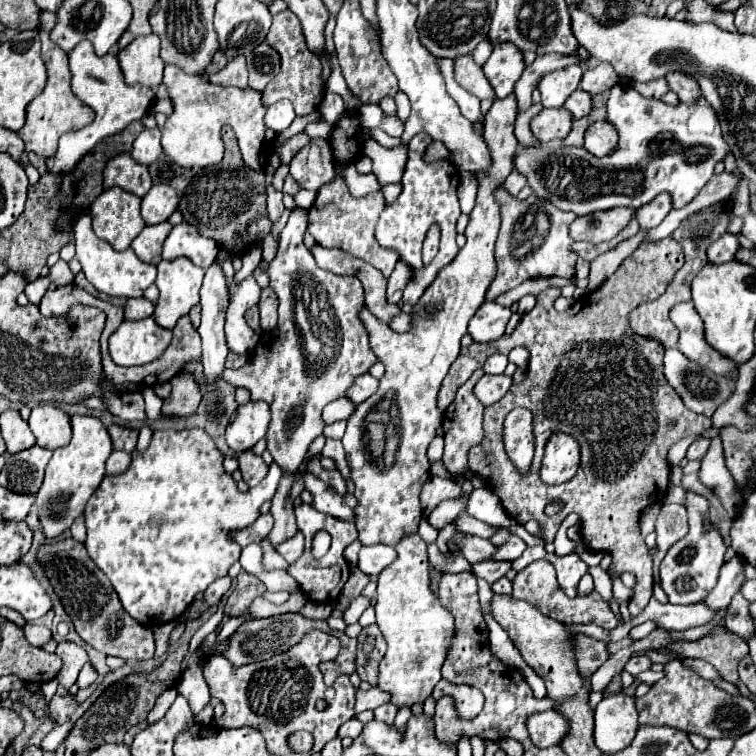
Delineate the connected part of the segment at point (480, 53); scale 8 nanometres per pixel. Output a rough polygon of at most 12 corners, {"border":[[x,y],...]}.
{"border":[[487,38],[477,44],[473,58],[477,64],[485,64],[491,56],[491,44]]}

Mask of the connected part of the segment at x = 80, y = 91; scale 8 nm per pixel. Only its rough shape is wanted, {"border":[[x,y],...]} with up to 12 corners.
{"border":[[83,40],[71,90],[95,120],[59,138],[49,172],[71,172],[103,138],[141,120],[155,98],[125,84],[113,54]]}

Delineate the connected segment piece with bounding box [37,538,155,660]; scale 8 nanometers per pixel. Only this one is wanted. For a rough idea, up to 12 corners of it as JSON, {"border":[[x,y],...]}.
{"border":[[73,538],[39,548],[77,634],[107,656],[149,660],[153,630],[121,606]]}

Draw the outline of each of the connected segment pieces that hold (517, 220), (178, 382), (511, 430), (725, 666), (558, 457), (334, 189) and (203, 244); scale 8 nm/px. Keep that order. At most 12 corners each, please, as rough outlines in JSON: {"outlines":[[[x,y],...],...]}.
{"outlines":[[[503,188],[497,274],[485,300],[525,280],[575,276],[569,224]],[[179,372],[161,414],[191,416],[201,402],[195,378]],[[515,408],[504,421],[511,462],[527,472],[533,458],[531,412]],[[721,628],[697,642],[673,644],[671,652],[713,664],[737,686],[737,666],[749,646]],[[565,432],[547,440],[541,480],[563,484],[579,468],[579,444]],[[337,176],[317,192],[309,232],[389,278],[399,256],[373,236],[383,192],[349,194]],[[187,222],[173,226],[163,244],[165,260],[185,256],[203,270],[217,244]]]}

